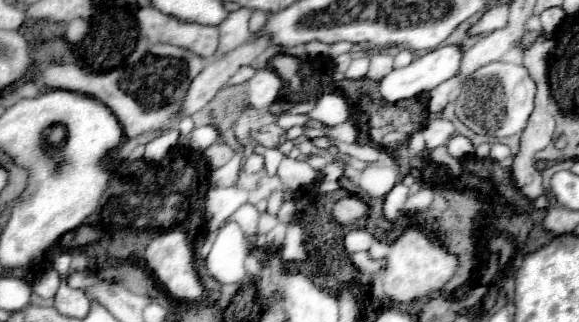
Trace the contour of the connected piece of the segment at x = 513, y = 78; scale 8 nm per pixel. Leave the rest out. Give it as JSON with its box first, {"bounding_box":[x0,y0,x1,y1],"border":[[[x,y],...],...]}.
{"bounding_box":[456,63,536,137],"border":[[[490,63],[480,67],[464,83],[462,93],[456,101],[456,117],[474,133],[490,137],[512,137],[522,135],[534,109],[536,83],[532,81],[524,65],[512,63]]]}

